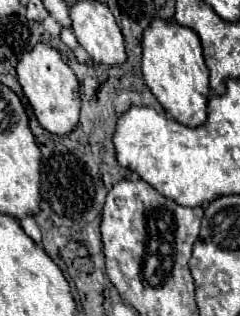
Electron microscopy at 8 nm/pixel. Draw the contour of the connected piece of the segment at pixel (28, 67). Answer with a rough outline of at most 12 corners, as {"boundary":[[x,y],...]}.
{"boundary":[[39,42],[17,80],[41,126],[69,134],[79,80],[61,52]]}

